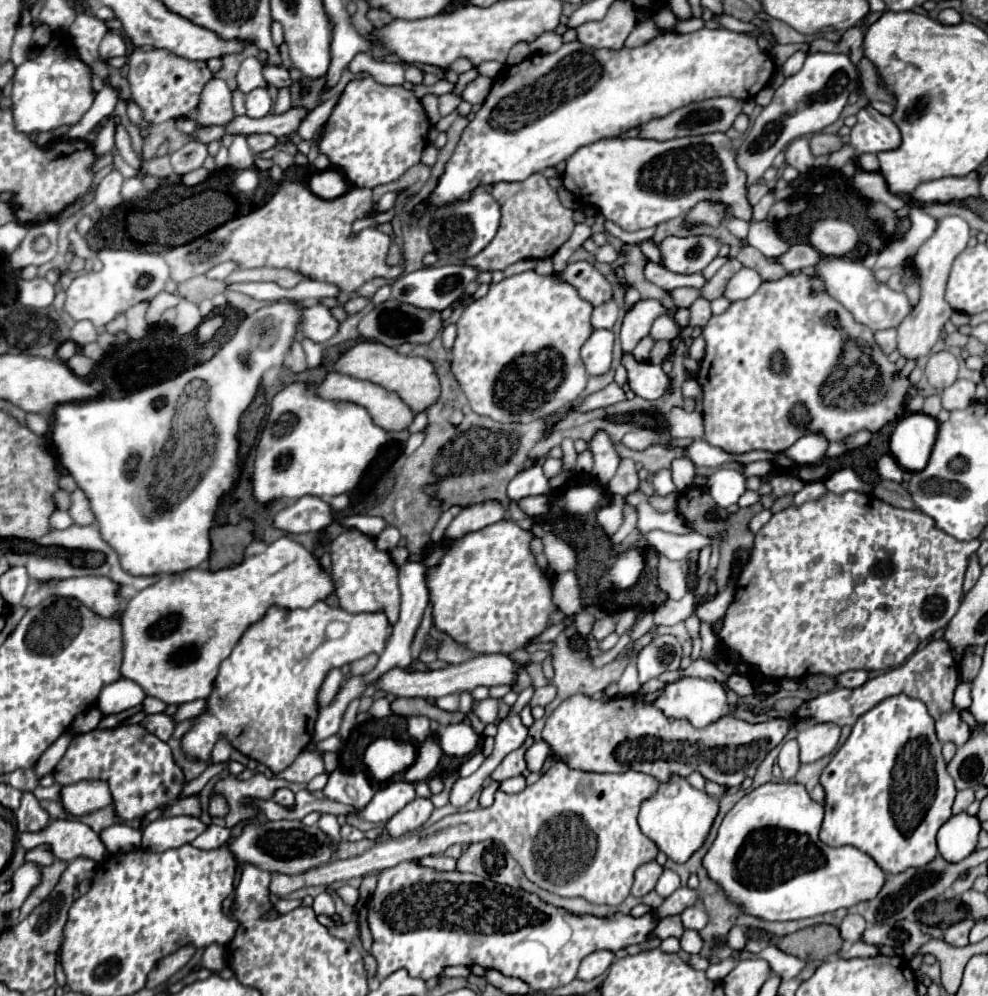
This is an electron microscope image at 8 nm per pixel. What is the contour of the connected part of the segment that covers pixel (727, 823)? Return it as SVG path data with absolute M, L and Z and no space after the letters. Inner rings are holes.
M766 783L754 791L750 791L748 795L744 795L730 811L728 815L724 817L724 821L720 823L720 829L718 829L718 835L714 839L714 843L710 845L708 853L704 855L702 859L702 865L708 873L708 879L712 879L722 891L724 891L724 897L734 903L736 907L740 907L742 913L746 915L752 915L752 917L760 917L764 921L794 921L794 919L806 919L806 917L816 917L820 913L828 913L828 911L836 911L836 909L850 909L854 905L858 905L860 901L868 901L868 899L874 899L882 887L882 881L884 881L884 873L882 869L878 869L878 865L874 865L874 861L870 861L870 857L866 857L866 853L854 849L854 847L828 847L826 843L822 843L818 839L818 831L820 831L820 825L822 825L822 819L824 819L824 805L816 803L810 799L808 791L802 787L802 785L796 785L796 783Z

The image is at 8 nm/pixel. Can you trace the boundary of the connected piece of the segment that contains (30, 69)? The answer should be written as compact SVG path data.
M54 33L50 43L44 47L34 47L32 49L34 59L26 59L22 65L16 67L14 75L12 75L12 93L10 93L10 109L12 109L12 119L14 119L14 127L18 133L24 135L32 135L34 131L38 133L48 133L54 131L58 127L72 127L76 125L82 115L92 107L96 91L92 89L92 71L90 67L76 55L72 55L72 45L70 39L64 33Z

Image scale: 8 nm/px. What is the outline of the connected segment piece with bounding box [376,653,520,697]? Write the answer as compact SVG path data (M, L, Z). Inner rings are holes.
M478 655L476 659L470 659L460 665L450 665L446 669L436 669L436 671L416 671L408 673L404 669L392 669L382 677L376 687L384 689L386 693L394 693L398 697L442 697L448 693L464 693L470 691L478 685L492 687L492 685L512 685L512 681L518 675L520 665L510 661L506 655Z

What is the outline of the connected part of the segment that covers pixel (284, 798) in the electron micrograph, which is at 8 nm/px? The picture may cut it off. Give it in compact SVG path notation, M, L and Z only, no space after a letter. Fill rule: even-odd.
M276 789L276 791L274 791L274 795L272 795L272 799L274 799L276 803L280 803L280 805L288 807L288 805L292 805L292 803L294 803L294 793L292 793L290 789Z

